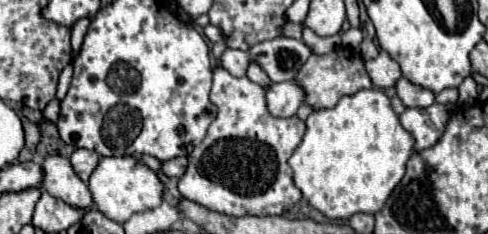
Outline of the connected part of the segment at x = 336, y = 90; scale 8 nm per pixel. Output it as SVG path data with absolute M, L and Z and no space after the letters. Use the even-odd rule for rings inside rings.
M338 48L326 56L320 56L320 54L312 54L306 64L302 66L302 70L298 70L296 78L298 86L304 90L304 104L312 106L314 110L320 110L320 108L334 108L336 102L346 96L346 94L354 94L358 90L364 90L364 88L370 88L372 82L370 82L370 76L364 68L364 62L360 58L358 52L350 50L350 48Z

